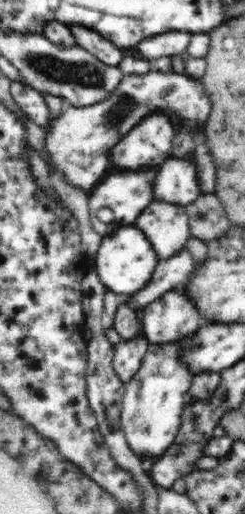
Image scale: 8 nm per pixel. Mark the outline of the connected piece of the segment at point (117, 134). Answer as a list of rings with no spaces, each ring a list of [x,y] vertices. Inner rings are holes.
[[[151,70],[143,75],[124,75],[118,84],[105,101],[91,107],[67,107],[44,129],[44,151],[50,167],[62,173],[69,185],[85,192],[93,189],[105,175],[109,151],[146,115],[163,110],[169,116],[179,116],[183,124],[187,123],[193,129],[205,125],[211,111],[211,100],[201,80],[173,71]]]

